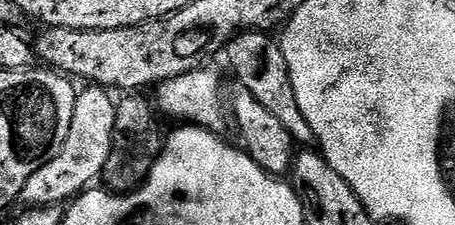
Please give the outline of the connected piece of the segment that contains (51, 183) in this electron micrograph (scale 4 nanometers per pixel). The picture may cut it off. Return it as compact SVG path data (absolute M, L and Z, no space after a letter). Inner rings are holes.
M87 86L78 93L73 106L73 122L69 122L69 134L57 150L57 158L45 162L29 182L25 182L21 200L27 206L63 206L82 196L102 177L105 162L113 150L113 126L117 122L116 97L102 86Z

